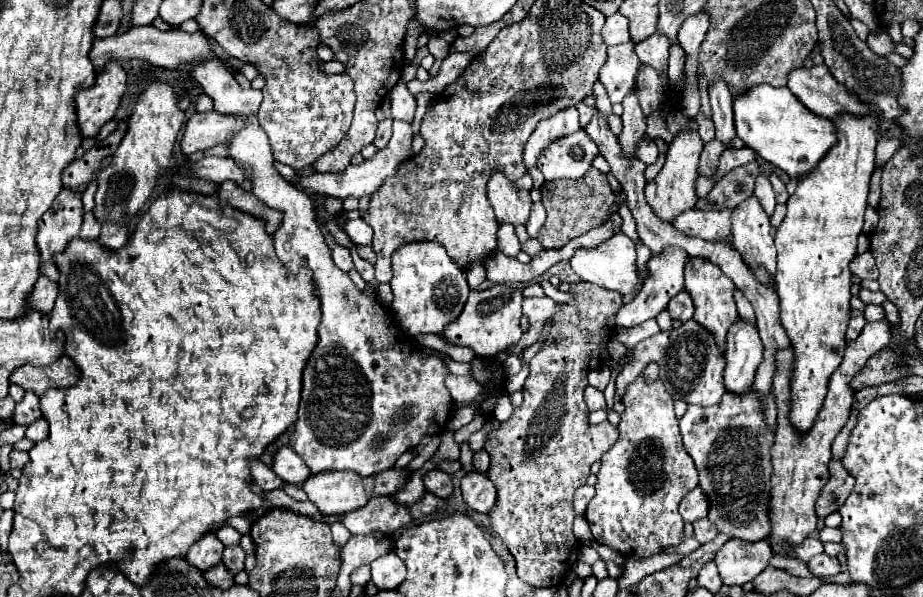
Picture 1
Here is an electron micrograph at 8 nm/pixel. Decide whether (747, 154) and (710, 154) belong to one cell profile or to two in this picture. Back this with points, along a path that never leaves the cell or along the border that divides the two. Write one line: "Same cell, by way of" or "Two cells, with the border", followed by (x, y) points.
Two cells, with the border (711, 178), (712, 174), (716, 171), (716, 166), (719, 164), (720, 154), (726, 148)

